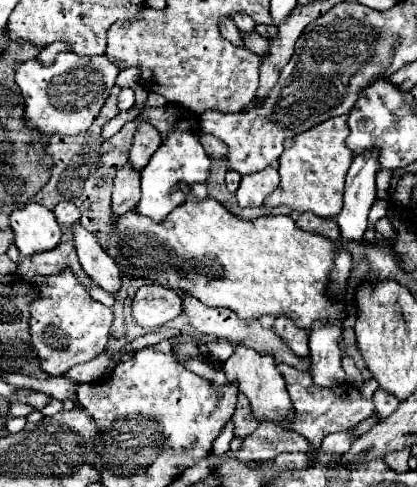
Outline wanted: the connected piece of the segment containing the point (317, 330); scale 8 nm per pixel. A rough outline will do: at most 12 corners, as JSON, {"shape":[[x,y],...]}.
{"shape":[[315,322],[309,334],[317,386],[345,382],[341,324]]}

